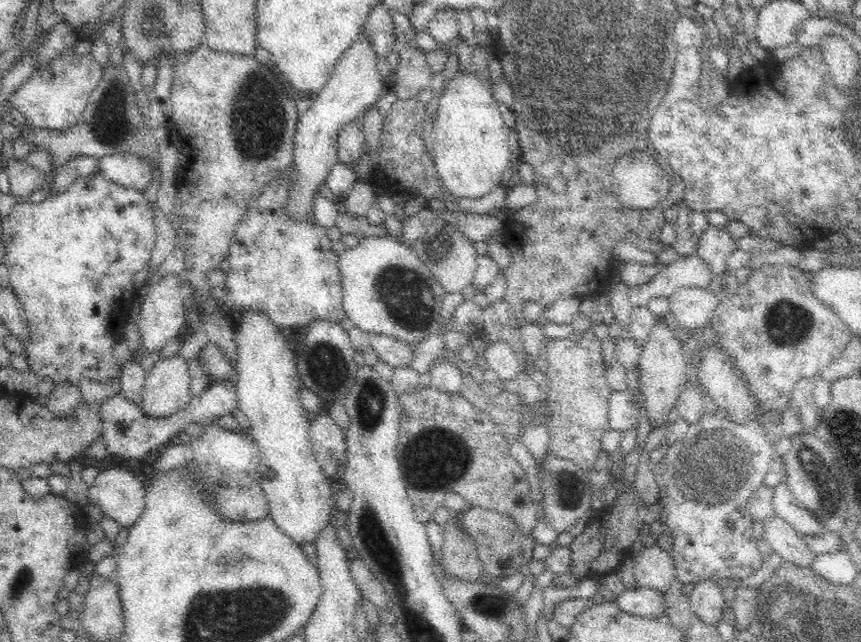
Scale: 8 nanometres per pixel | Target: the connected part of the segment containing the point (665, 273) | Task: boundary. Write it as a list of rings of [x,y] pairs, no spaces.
[[[692,254],[686,257],[678,257],[676,261],[671,262],[670,265],[666,265],[664,270],[659,270],[658,276],[646,284],[646,286],[640,286],[640,288],[630,289],[629,298],[630,303],[635,308],[646,308],[647,303],[655,297],[663,297],[670,299],[676,292],[684,288],[707,288],[714,282],[714,275],[712,275],[712,269],[708,262],[702,260],[696,254]]]

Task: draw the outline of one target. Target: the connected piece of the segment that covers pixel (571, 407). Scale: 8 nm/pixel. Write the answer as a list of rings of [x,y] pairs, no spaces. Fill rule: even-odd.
[[[592,330],[584,333],[573,332],[567,338],[550,341],[544,351],[547,359],[543,368],[549,378],[547,397],[552,407],[552,418],[547,424],[550,433],[548,454],[554,458],[568,459],[586,471],[594,470],[598,455],[605,451],[601,440],[611,429],[608,414],[610,414],[610,398],[613,390],[606,381],[608,364],[604,360],[602,344],[603,341]]]

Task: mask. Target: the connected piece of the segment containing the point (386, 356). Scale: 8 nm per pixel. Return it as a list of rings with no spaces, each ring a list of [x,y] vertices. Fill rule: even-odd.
[[[380,334],[370,336],[370,348],[376,351],[382,363],[389,364],[392,368],[406,368],[412,366],[415,346],[403,343]]]

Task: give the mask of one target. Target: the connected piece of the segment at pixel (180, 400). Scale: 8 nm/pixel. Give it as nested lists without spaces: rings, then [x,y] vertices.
[[[174,356],[159,360],[147,372],[141,394],[141,410],[151,418],[170,418],[187,408],[190,396],[188,361]]]

